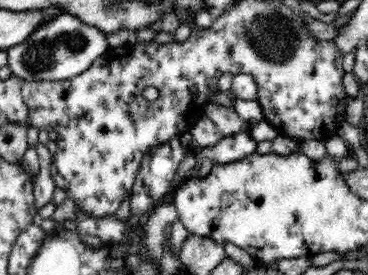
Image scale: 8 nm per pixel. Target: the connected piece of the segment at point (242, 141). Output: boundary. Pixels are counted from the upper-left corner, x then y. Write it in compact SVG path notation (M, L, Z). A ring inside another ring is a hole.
M246 126L237 134L223 137L215 146L203 148L202 155L203 158L213 159L215 163L227 164L255 153L257 144Z

